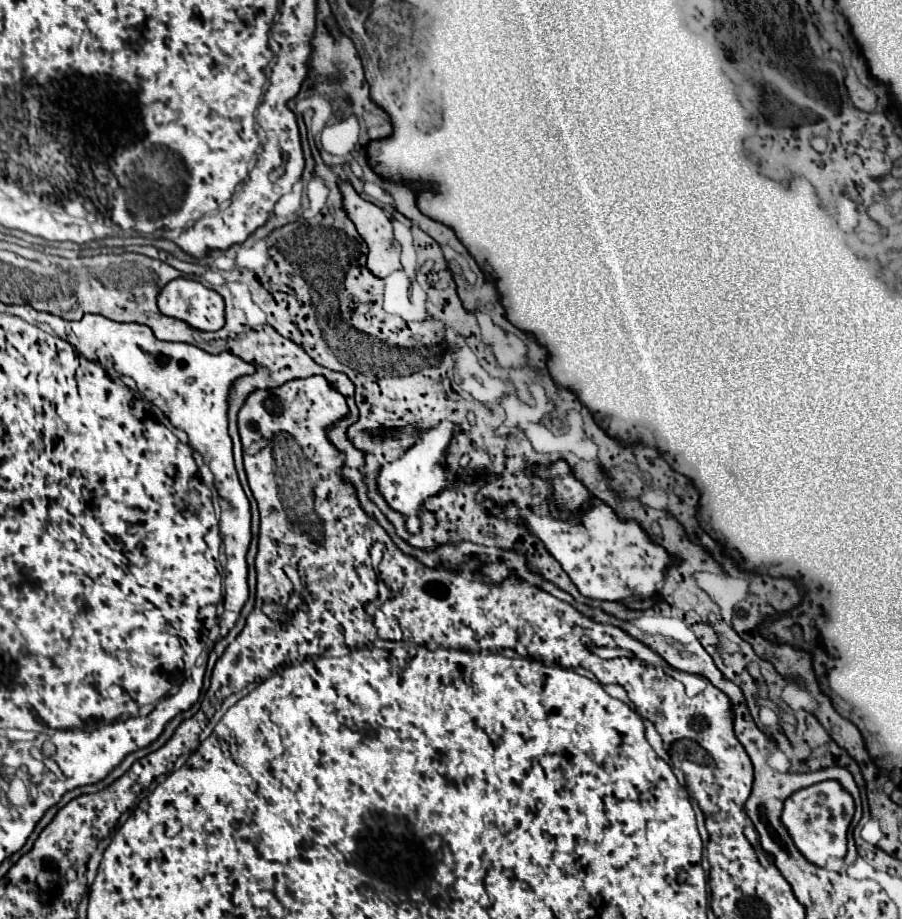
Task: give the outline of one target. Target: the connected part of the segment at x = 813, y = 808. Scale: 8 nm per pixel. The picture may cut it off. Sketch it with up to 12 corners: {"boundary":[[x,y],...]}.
{"boundary":[[837,781],[791,795],[785,825],[801,855],[845,857],[853,797]]}

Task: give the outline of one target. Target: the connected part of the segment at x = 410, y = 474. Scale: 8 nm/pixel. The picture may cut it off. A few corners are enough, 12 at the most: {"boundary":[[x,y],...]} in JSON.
{"boundary":[[451,423],[421,431],[407,453],[383,465],[379,491],[419,531],[423,499],[445,479]]}

